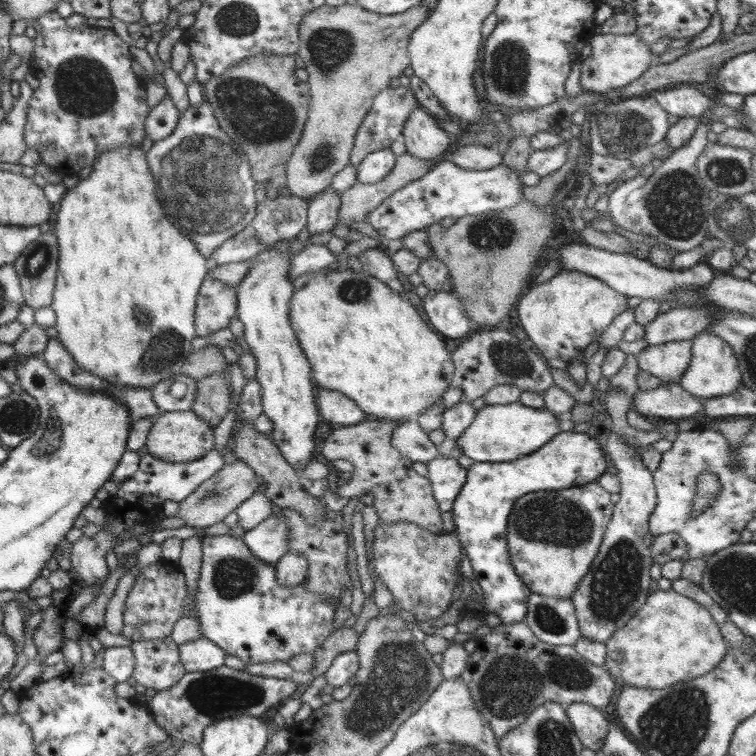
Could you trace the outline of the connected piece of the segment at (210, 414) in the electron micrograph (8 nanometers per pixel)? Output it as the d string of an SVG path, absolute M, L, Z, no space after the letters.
M226 368L226 376L212 374L203 380L198 381L198 391L192 412L198 414L208 422L208 426L216 429L224 416L228 414L230 406L230 369Z

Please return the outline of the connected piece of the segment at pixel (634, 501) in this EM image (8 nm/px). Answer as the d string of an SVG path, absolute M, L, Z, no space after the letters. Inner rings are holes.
M612 430L604 439L605 454L608 461L614 463L620 480L620 500L614 505L598 554L571 596L581 636L600 644L606 644L612 634L636 614L654 588L650 576L653 564L650 544L654 536L649 531L648 520L657 503L653 472L642 463L642 452L638 447L630 445L620 433Z

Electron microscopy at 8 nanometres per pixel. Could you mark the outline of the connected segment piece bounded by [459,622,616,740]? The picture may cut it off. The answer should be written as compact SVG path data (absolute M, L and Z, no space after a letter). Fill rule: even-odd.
M524 622L502 623L475 641L476 649L468 655L466 668L459 678L468 686L474 706L484 717L491 736L496 740L502 739L512 728L525 722L528 715L544 702L558 702L563 706L584 702L603 710L616 697L616 683L606 669L582 658L572 646L553 645L540 640Z

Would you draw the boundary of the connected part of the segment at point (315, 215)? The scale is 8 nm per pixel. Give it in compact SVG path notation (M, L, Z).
M326 188L310 199L307 210L307 226L311 236L326 234L336 225L341 198L338 192Z

